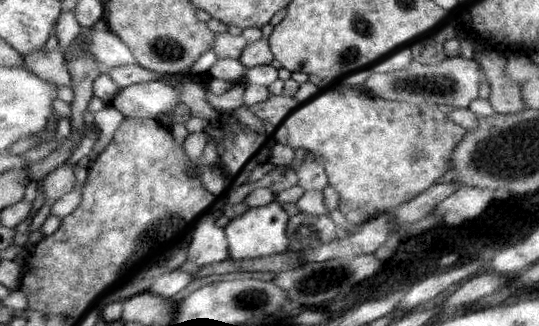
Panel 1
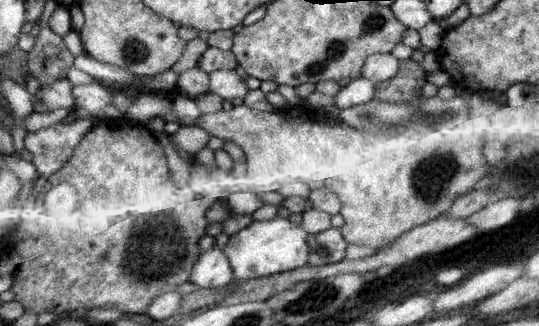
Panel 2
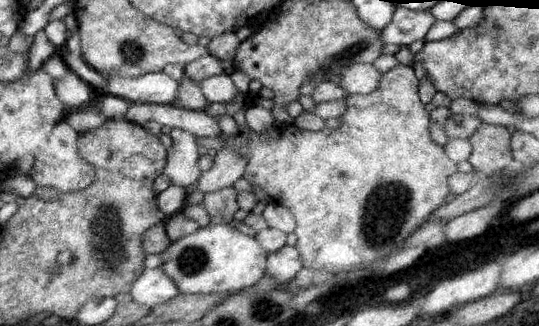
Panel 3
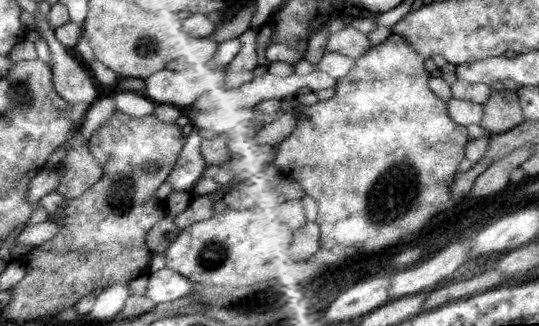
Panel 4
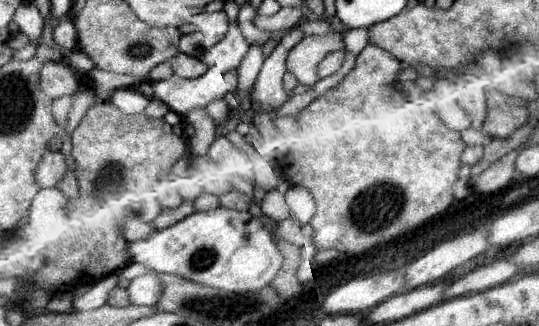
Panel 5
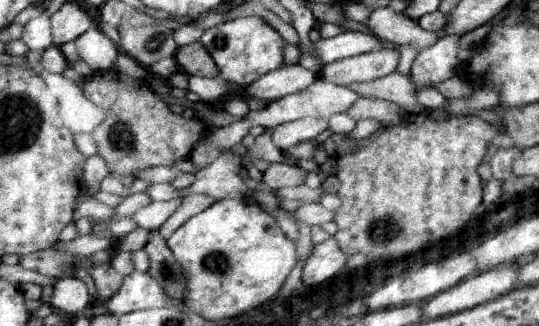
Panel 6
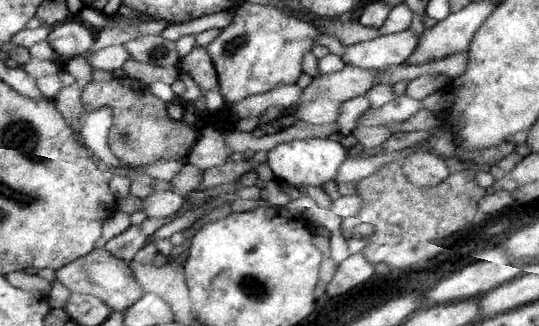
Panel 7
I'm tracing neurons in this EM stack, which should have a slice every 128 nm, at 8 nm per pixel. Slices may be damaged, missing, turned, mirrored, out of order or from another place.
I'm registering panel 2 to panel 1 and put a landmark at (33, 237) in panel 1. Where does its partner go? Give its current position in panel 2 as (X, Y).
(8, 235)

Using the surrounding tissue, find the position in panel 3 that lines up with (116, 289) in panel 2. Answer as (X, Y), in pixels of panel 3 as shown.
(70, 301)

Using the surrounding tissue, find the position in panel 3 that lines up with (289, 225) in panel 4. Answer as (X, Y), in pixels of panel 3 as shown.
(274, 250)

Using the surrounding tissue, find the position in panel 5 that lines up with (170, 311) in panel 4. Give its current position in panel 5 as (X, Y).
(164, 310)

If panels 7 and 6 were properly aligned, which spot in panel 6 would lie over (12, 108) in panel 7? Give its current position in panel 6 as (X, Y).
(9, 98)

